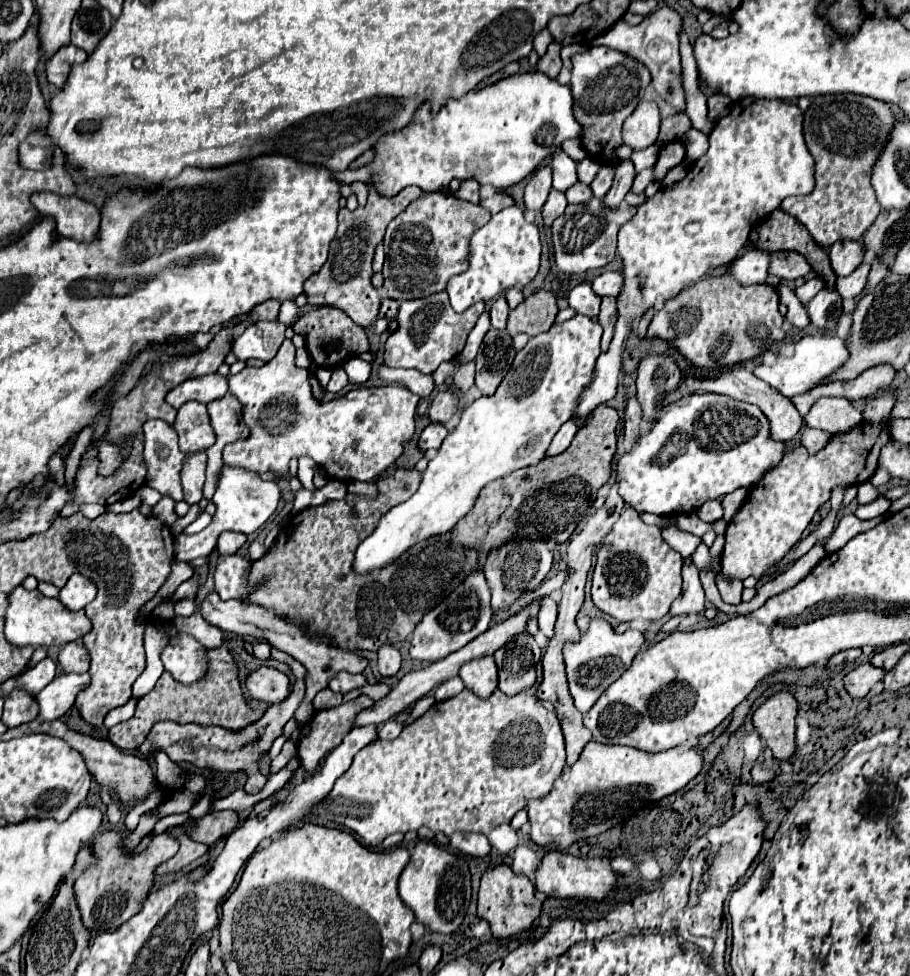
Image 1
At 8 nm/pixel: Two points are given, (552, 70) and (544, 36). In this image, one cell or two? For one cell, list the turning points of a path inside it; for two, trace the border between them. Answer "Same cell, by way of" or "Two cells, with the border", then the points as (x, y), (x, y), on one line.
Two cells, with the border (540, 57), (546, 54), (548, 46), (553, 41)

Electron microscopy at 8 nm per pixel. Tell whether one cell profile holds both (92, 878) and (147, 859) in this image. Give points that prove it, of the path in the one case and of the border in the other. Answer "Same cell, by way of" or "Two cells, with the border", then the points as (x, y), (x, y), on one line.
Same cell, by way of (95, 893)

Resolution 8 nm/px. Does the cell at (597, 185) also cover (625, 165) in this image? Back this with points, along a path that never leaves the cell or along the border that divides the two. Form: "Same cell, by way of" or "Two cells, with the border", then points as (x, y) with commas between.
Two cells, with the border (602, 199), (610, 191), (610, 188), (614, 183), (614, 176), (616, 175), (615, 167)

